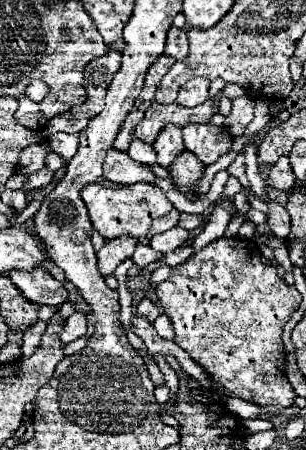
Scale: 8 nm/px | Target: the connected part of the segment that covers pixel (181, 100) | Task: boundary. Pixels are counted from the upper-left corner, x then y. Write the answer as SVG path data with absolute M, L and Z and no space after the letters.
M191 79L181 87L181 91L177 95L177 105L197 107L197 105L207 101L207 95L209 95L207 91L209 91L207 79Z

